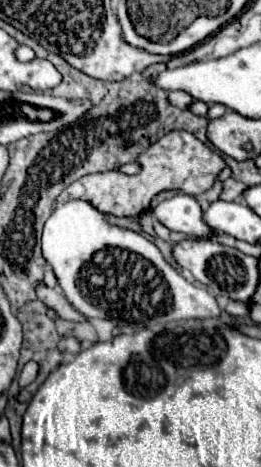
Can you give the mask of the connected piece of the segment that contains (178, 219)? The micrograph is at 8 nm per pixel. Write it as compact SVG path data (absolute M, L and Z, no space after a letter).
M175 194L159 202L157 208L153 208L153 212L163 226L175 232L183 232L185 236L205 238L217 234L207 226L199 202L189 194Z

